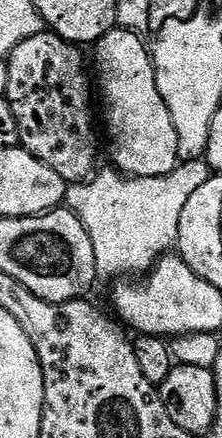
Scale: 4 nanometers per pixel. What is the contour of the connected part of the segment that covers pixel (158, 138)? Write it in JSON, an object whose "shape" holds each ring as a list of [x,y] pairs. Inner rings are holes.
{"shape":[[[121,26],[113,28],[93,45],[92,68],[96,73],[97,91],[98,88],[102,91],[102,112],[106,115],[104,136],[105,139],[106,136],[110,139],[110,156],[114,159],[113,167],[123,176],[139,176],[140,178],[160,178],[176,171],[180,167],[176,146],[176,126],[172,126],[172,114],[168,114],[168,106],[164,106],[164,98],[160,98],[160,90],[156,86],[154,60],[150,56],[146,41],[128,28]]]}

